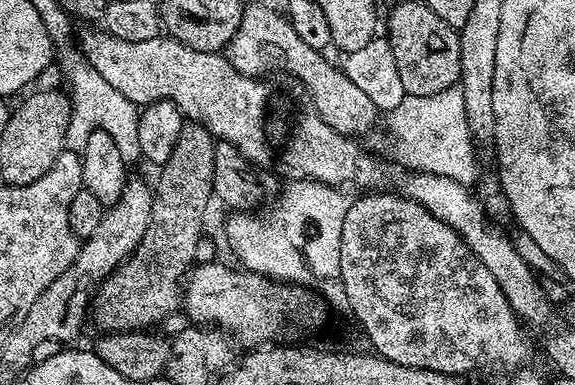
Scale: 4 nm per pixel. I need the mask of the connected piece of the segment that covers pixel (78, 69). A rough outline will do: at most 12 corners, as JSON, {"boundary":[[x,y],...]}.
{"boundary":[[88,62],[71,65],[65,135],[84,149],[100,130],[126,162],[142,159],[138,105]]}

